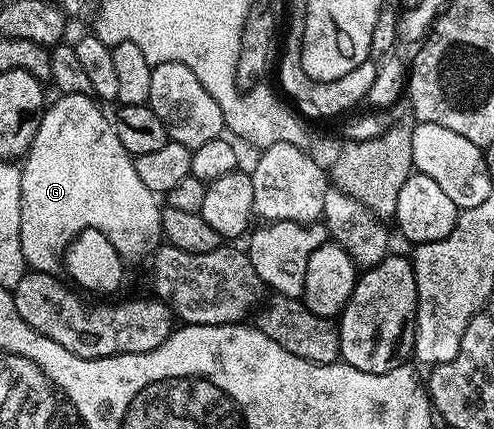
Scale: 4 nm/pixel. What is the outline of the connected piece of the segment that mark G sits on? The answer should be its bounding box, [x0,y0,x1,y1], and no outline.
[21,94,163,273]

